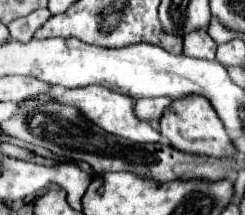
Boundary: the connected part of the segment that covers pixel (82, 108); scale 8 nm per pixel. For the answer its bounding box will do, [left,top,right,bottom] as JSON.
[52,85,160,143]

